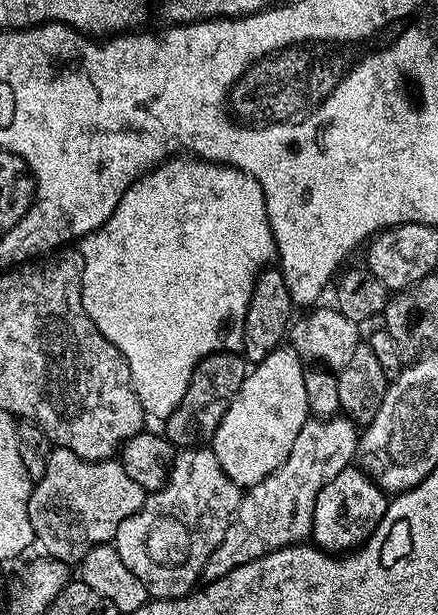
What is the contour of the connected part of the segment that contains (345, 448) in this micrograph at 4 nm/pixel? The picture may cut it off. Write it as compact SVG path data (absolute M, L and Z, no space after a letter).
M346 417L334 419L308 418L307 424L297 433L297 441L293 441L293 449L289 449L289 457L265 481L246 488L245 494L239 500L239 507L235 516L231 518L229 529L225 529L225 537L221 537L221 545L213 549L209 561L205 565L202 578L210 581L225 577L233 569L245 565L249 561L257 561L257 557L265 557L282 547L293 547L311 539L311 526L313 525L313 509L317 505L317 493L337 473L341 473L347 467L352 466L359 449L359 437L361 431L356 424Z

